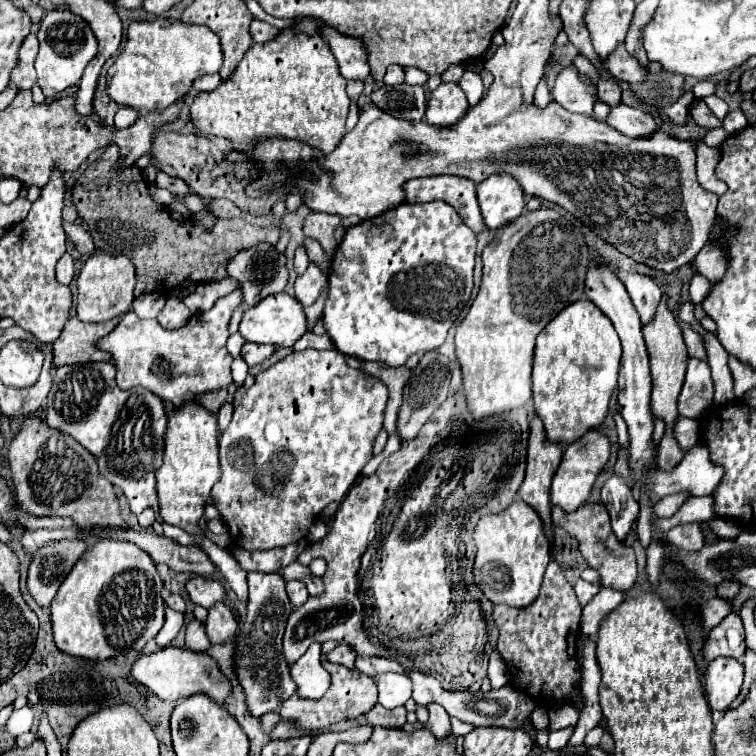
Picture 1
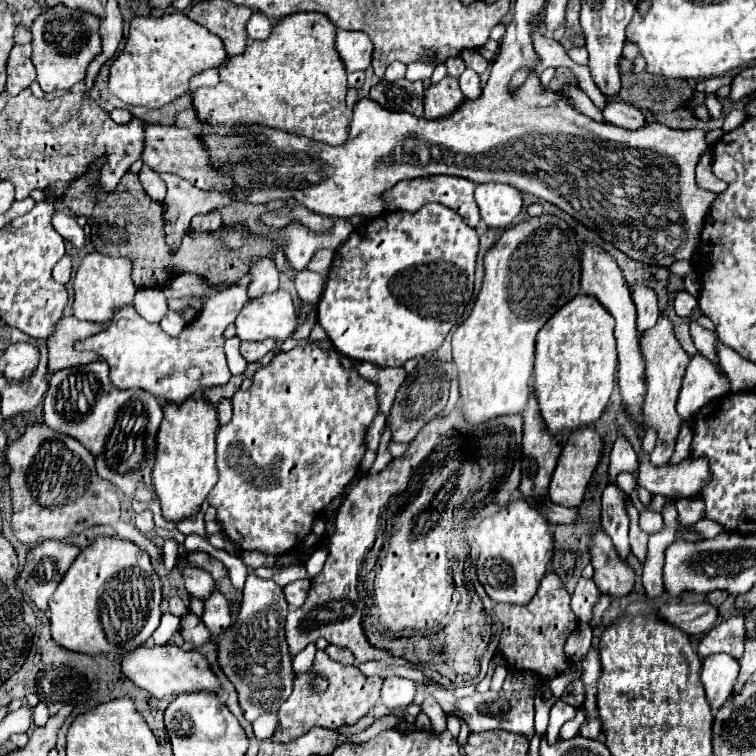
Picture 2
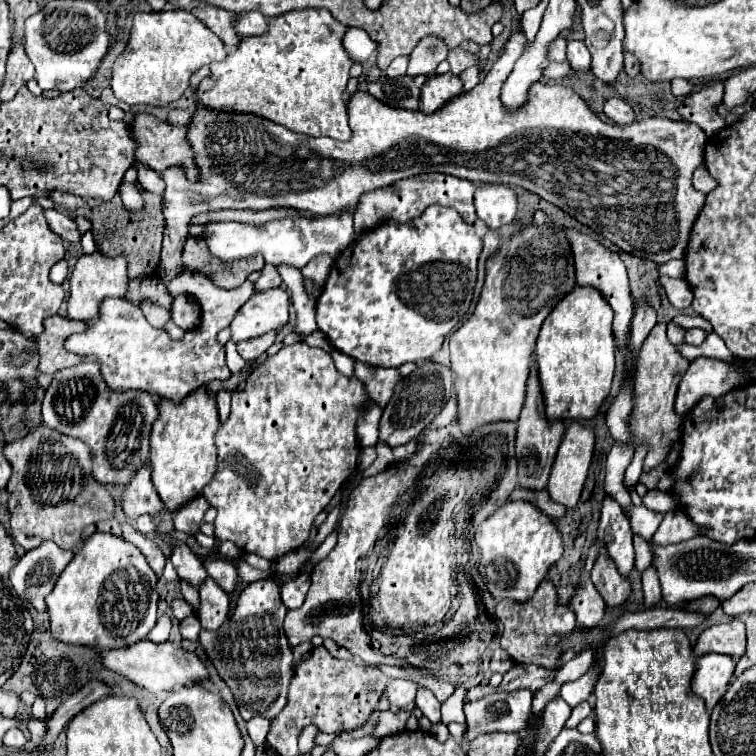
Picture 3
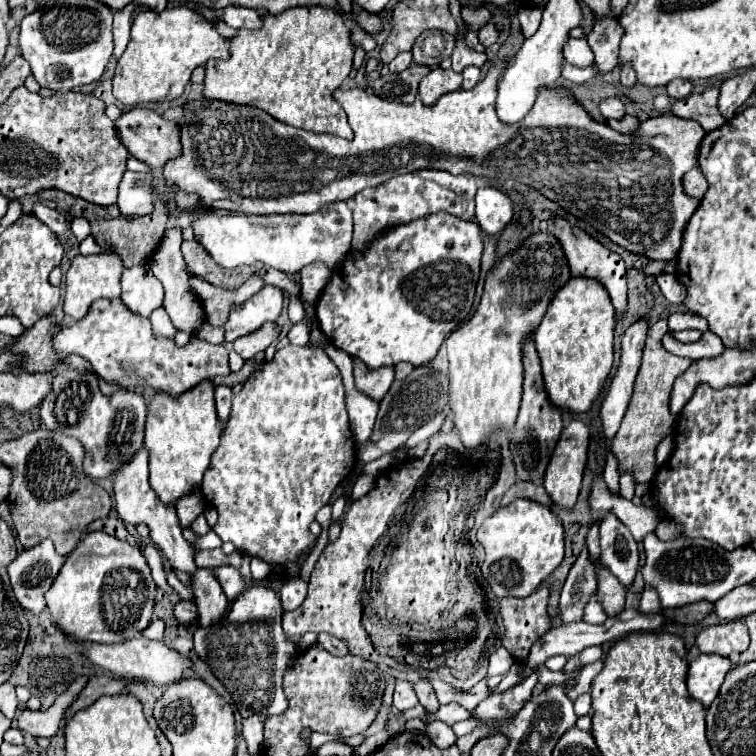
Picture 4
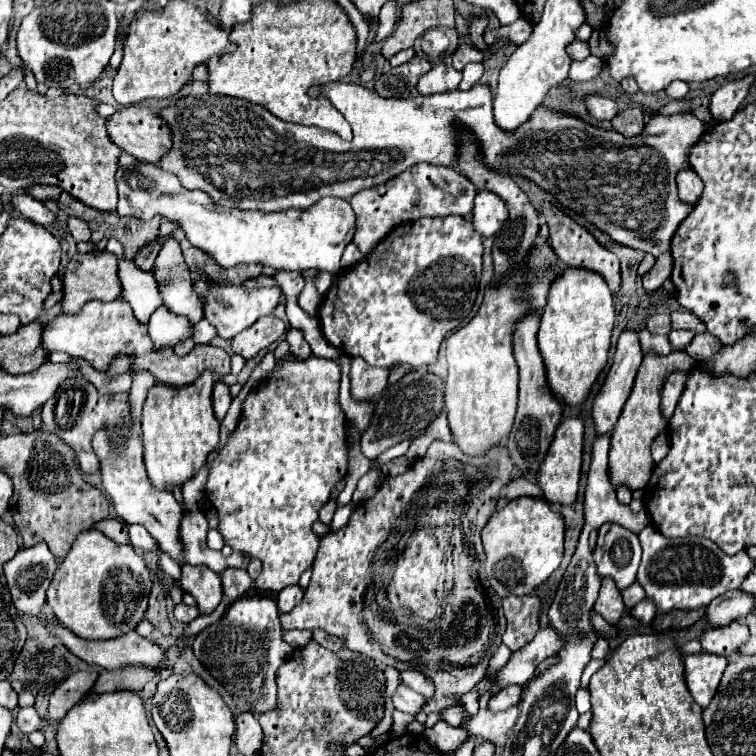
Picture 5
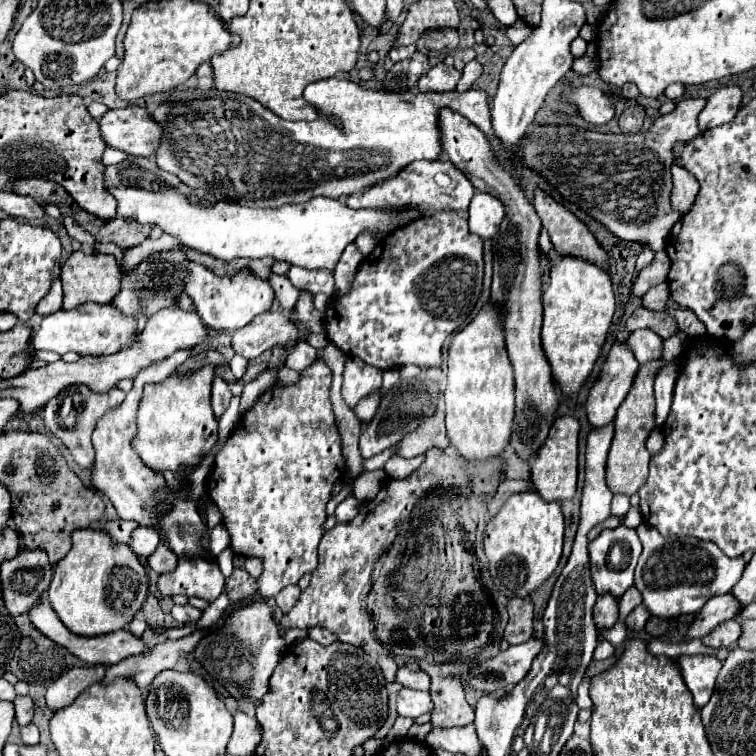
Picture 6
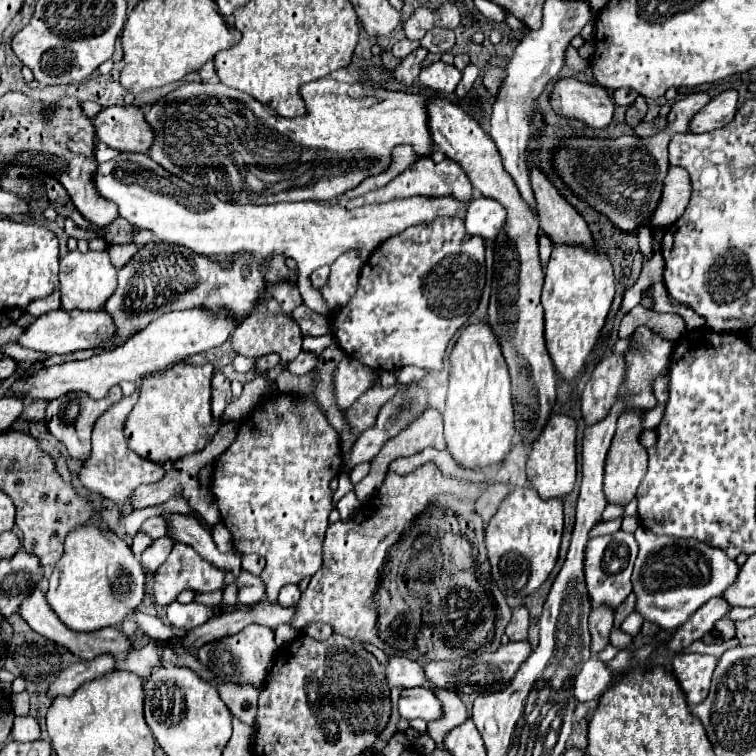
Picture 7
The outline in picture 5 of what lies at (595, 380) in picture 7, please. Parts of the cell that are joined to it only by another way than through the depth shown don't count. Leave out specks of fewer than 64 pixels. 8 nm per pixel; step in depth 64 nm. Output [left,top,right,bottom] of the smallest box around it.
[592,330,642,434]

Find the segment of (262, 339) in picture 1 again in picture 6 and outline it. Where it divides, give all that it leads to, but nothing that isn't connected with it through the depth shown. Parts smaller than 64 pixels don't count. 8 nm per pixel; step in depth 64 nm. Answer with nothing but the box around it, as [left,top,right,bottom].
[114,248,274,332]

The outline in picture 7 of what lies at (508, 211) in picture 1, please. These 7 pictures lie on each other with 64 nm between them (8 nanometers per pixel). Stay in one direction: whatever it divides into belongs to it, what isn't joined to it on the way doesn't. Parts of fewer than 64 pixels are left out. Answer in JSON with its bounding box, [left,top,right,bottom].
[464,196,506,240]

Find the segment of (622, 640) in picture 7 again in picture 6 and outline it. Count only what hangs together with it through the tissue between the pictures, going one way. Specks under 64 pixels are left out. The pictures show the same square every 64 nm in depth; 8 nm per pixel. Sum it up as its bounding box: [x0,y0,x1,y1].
[602,622,626,646]

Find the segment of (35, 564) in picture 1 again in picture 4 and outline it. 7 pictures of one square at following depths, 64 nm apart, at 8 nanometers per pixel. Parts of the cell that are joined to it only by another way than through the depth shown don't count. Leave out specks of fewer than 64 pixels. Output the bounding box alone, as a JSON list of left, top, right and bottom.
[8,540,66,614]

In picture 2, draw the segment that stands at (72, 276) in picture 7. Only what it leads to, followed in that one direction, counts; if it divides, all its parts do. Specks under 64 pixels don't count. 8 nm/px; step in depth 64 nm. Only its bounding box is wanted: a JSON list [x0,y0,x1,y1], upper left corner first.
[74,252,136,322]

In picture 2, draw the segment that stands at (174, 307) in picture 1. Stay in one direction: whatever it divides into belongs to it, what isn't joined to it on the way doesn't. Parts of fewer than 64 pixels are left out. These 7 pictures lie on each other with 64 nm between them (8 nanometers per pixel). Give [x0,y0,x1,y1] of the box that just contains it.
[160,310,184,336]

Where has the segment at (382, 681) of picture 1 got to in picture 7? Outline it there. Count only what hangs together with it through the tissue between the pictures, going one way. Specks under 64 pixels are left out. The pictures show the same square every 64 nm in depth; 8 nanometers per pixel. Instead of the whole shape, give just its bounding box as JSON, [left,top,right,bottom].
[398,688,440,722]

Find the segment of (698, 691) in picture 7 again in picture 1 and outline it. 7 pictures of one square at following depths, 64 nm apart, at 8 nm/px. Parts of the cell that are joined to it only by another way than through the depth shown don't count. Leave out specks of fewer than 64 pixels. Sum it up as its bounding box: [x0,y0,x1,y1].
[704,658,744,710]

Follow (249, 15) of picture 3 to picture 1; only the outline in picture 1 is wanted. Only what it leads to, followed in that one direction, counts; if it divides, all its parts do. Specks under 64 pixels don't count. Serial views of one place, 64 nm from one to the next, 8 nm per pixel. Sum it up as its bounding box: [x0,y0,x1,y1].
[250,20,280,44]

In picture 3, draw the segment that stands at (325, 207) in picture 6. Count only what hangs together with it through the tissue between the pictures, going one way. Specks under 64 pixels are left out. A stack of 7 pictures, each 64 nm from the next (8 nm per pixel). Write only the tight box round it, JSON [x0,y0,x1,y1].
[120,168,354,268]

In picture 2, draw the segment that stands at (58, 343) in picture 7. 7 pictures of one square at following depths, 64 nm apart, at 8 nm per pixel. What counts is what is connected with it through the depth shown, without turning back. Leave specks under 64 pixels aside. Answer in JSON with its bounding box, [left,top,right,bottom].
[78,274,246,404]

